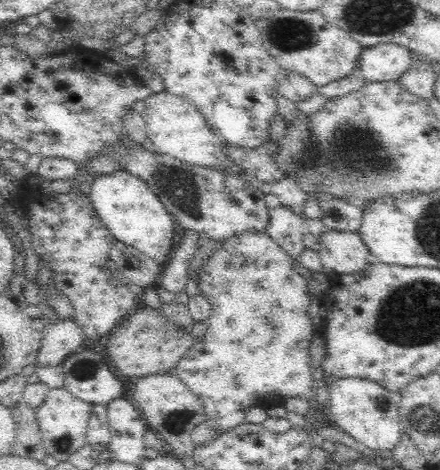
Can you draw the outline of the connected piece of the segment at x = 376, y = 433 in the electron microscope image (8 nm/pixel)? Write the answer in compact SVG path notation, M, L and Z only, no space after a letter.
M359 377L336 379L328 392L330 420L340 431L364 444L367 450L393 450L396 447L402 435L399 392L391 392L372 380Z

